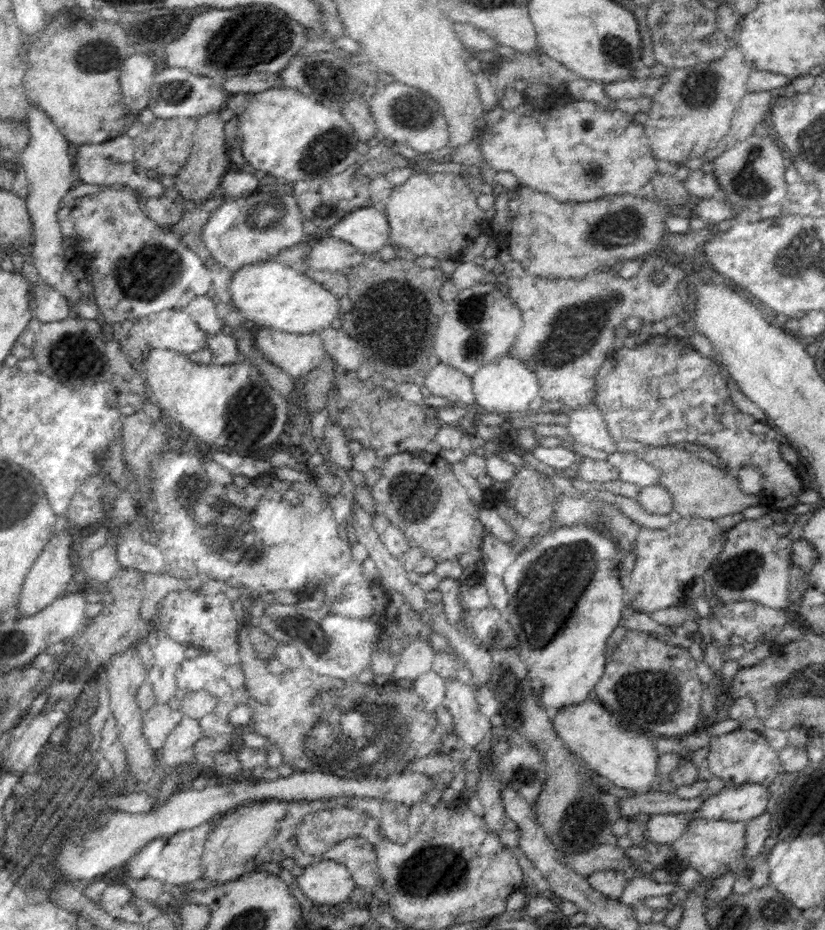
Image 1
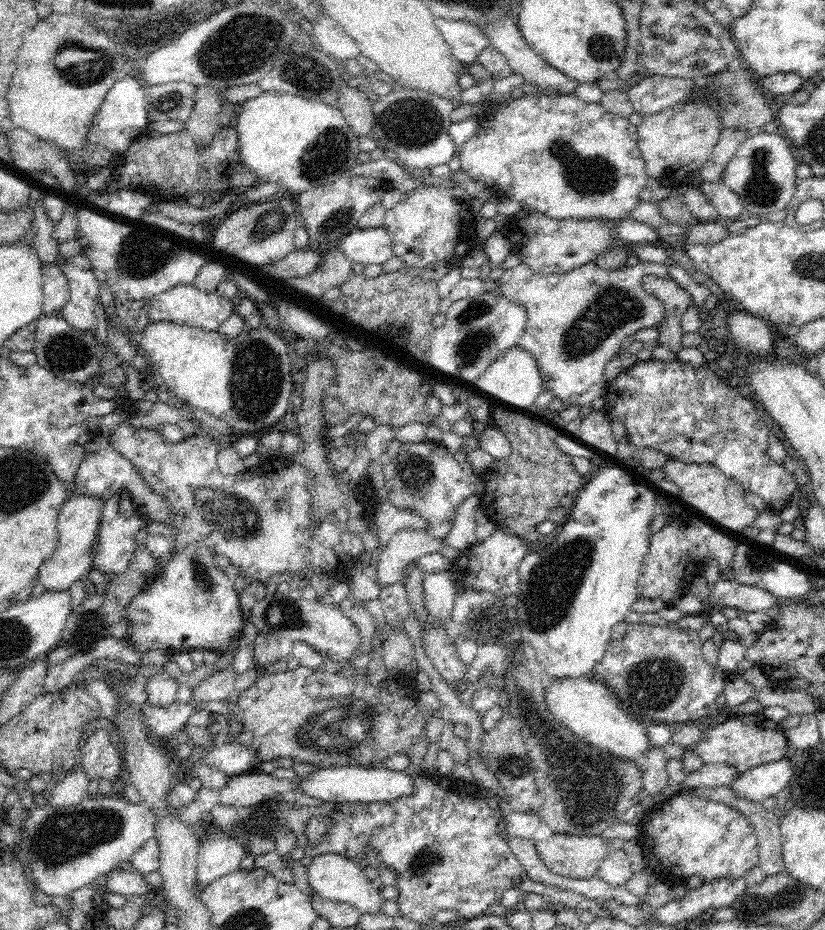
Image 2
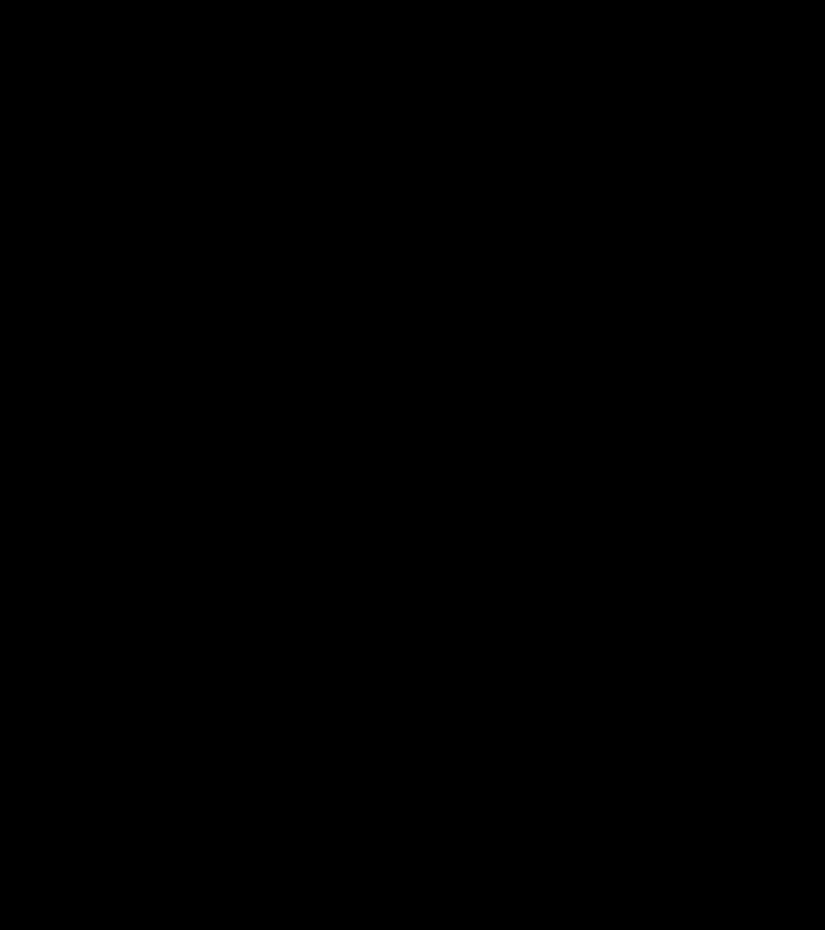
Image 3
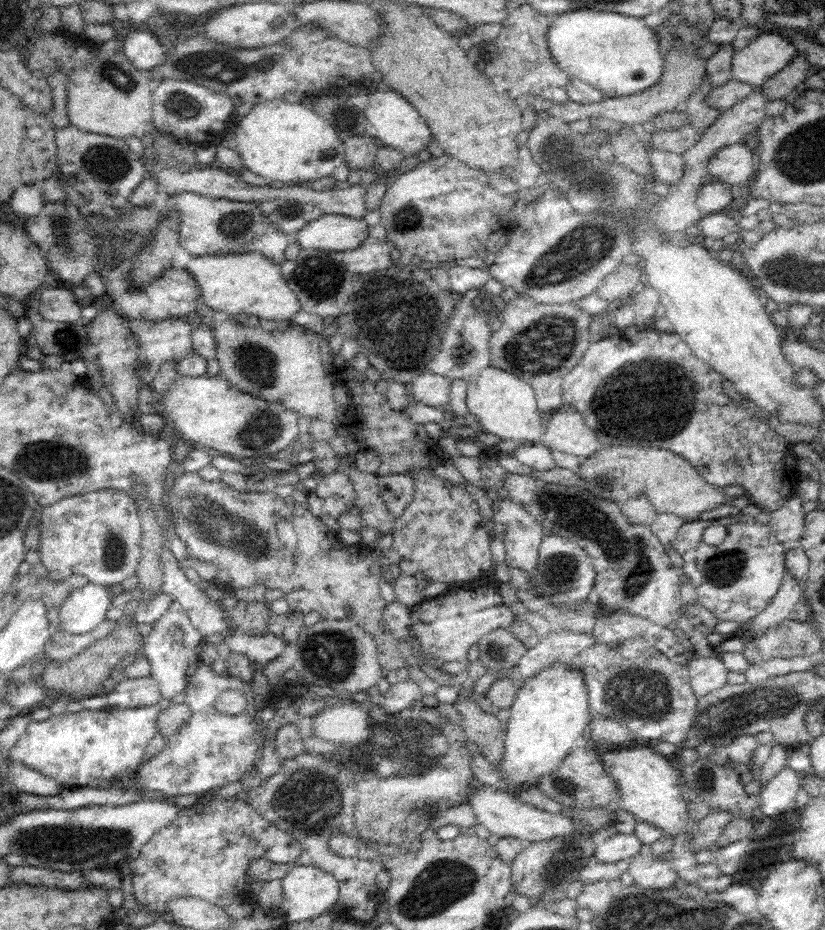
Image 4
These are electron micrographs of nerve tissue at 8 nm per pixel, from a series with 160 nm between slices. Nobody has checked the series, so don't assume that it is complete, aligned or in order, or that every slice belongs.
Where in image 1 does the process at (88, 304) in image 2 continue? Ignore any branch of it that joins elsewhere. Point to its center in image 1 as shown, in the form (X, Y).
(48, 161)

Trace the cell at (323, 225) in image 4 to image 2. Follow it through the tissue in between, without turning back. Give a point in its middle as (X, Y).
(373, 247)

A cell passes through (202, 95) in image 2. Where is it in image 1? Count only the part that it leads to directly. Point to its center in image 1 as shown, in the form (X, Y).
(201, 178)

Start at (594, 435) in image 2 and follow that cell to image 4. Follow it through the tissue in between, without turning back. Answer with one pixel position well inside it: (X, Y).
(566, 433)

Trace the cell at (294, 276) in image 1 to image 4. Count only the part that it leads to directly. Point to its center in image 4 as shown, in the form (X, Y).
(252, 284)

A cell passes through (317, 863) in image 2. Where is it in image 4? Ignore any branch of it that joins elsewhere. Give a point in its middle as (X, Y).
(308, 892)

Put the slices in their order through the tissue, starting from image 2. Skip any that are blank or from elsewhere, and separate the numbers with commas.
2, 1, 4

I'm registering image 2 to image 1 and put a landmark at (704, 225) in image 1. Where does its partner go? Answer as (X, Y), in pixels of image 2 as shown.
(700, 233)

